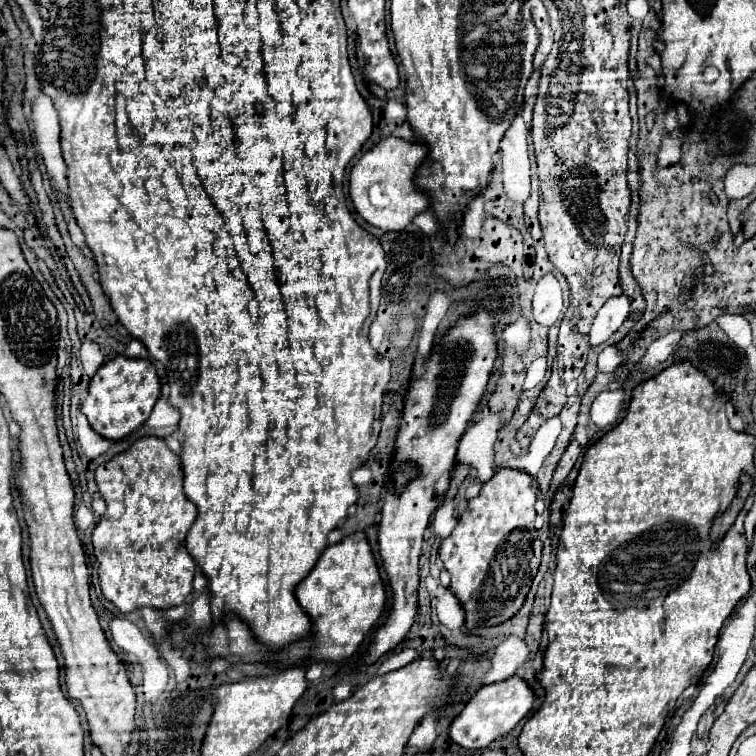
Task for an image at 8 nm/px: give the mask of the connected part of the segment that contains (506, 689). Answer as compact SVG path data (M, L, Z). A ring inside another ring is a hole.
M512 676L504 682L482 686L460 712L460 716L450 726L450 738L466 750L484 750L488 744L500 736L506 736L528 712L536 700L534 690L528 686L526 680Z

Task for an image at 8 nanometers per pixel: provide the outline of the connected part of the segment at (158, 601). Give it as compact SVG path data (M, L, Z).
M140 438L126 452L114 456L96 470L96 484L108 506L92 532L94 556L98 560L98 576L104 598L110 600L122 614L142 606L164 610L182 604L192 592L192 578L196 572L196 562L186 552L184 540L198 516L198 508L186 498L182 490L182 468L178 454L174 454L162 438Z

